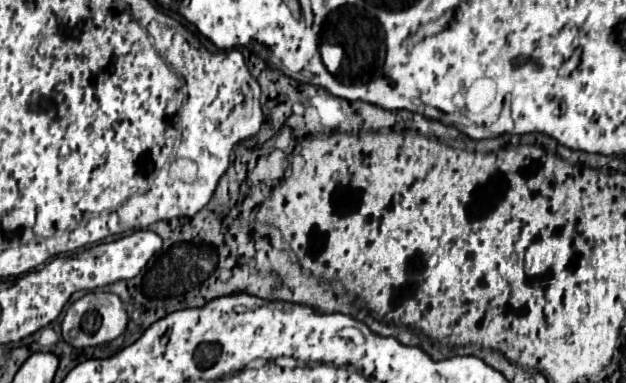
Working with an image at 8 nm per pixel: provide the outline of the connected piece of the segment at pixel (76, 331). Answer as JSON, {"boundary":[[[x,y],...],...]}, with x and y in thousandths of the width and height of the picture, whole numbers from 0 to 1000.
{"boundary":[[[137,768],[109,804],[99,841],[99,883],[118,909],[160,903],[198,872],[201,851],[204,851],[204,820],[198,809],[195,783],[185,768]]]}

